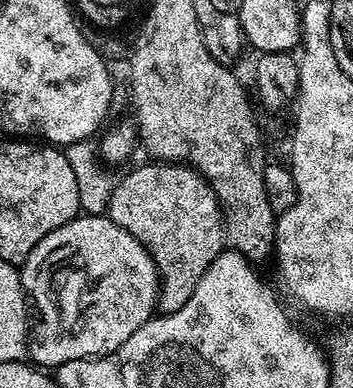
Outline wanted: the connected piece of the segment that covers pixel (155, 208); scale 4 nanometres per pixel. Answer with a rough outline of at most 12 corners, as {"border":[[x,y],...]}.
{"border":[[148,164],[107,217],[160,273],[160,314],[194,296],[226,246],[197,170]]}

